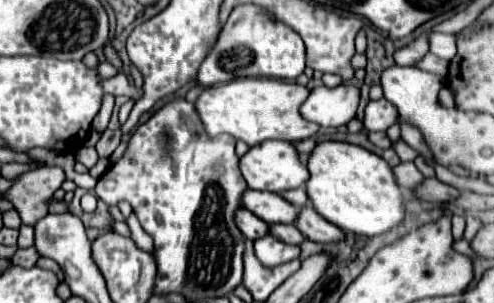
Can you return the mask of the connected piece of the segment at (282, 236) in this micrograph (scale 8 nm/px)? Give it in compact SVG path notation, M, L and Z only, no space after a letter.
M273 226L273 236L293 246L301 246L305 242L305 236L295 226Z

